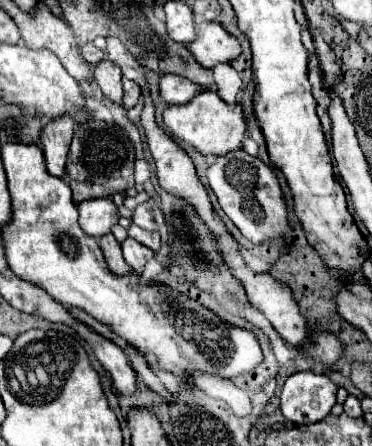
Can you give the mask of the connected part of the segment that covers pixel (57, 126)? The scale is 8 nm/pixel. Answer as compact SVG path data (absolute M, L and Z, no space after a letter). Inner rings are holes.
M60 116L50 120L48 124L44 124L42 134L40 134L40 142L42 142L42 152L46 156L46 164L48 164L48 172L62 178L64 176L64 164L66 164L66 156L68 156L68 146L74 134L74 126L76 120L72 116Z

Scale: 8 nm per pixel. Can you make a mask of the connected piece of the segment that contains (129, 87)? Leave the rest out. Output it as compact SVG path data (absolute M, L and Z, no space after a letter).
M122 80L122 84L124 84L124 98L122 98L122 106L126 108L126 110L130 110L132 106L136 106L138 104L138 100L140 100L140 96L142 96L142 92L140 92L140 88L138 88L138 84L134 84L132 80Z

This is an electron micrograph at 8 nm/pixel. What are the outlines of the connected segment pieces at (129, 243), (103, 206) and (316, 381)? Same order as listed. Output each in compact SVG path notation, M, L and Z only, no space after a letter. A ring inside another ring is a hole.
M126 238L126 240L122 242L122 252L124 252L124 260L126 260L138 274L142 274L146 260L154 258L154 252L152 252L150 248L146 248L144 244L140 244L138 240L134 240L134 238Z
M110 198L86 200L86 204L80 204L78 210L80 210L80 228L96 238L110 232L110 228L120 218L118 208Z
M296 372L282 388L280 410L292 424L312 424L330 414L336 404L338 386L324 374Z

